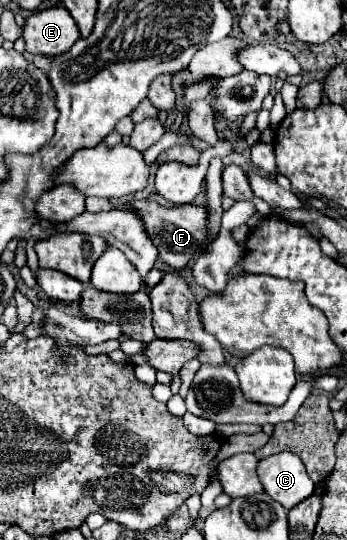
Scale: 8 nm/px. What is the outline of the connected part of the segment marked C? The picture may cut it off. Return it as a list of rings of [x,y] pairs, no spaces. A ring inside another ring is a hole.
[[[278,453],[258,461],[258,479],[264,491],[284,509],[292,509],[314,493],[314,483],[296,453]]]

